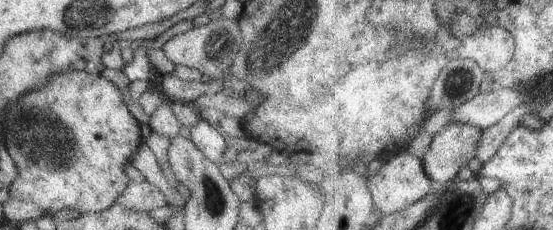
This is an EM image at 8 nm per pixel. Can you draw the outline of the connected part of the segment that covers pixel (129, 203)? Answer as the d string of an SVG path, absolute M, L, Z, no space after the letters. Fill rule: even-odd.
M146 180L141 181L127 181L125 189L117 195L115 204L121 207L139 212L149 212L157 207L165 207L165 195Z

